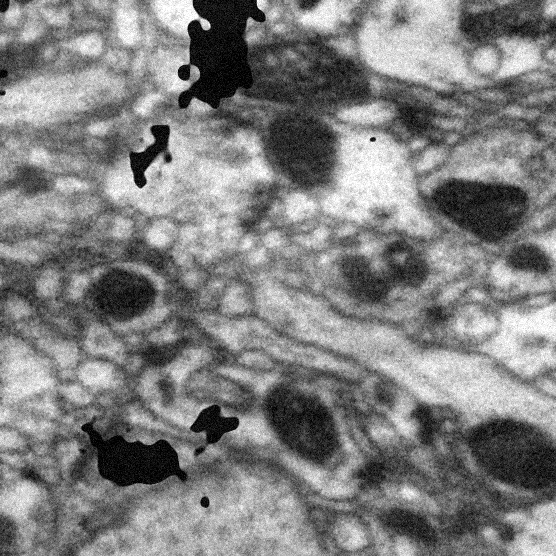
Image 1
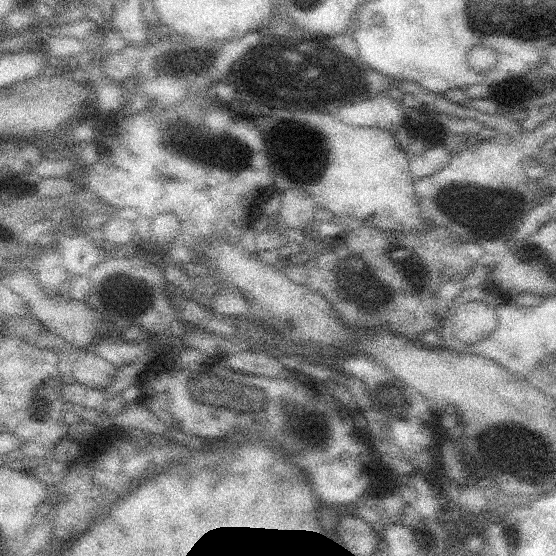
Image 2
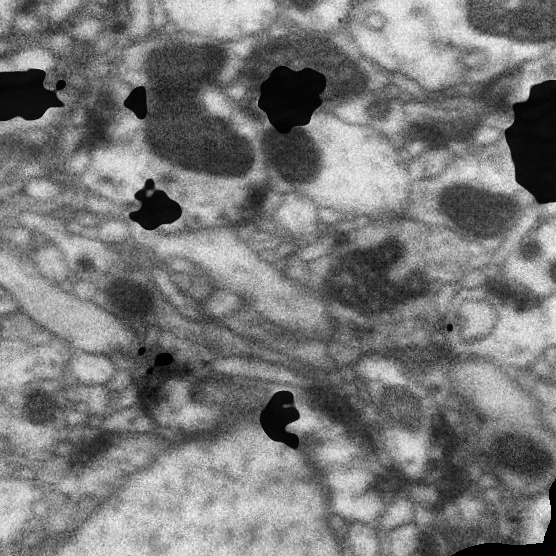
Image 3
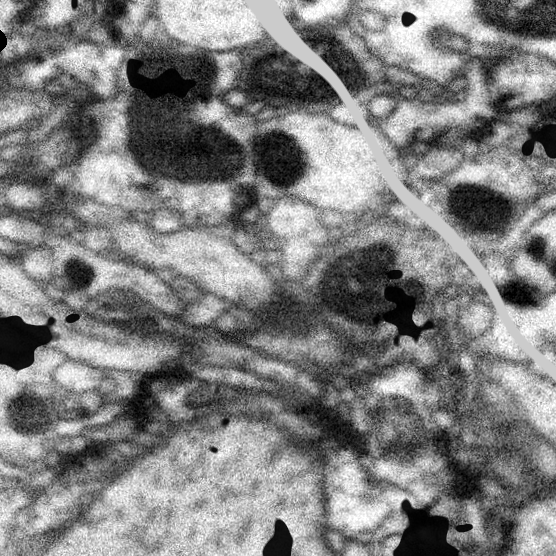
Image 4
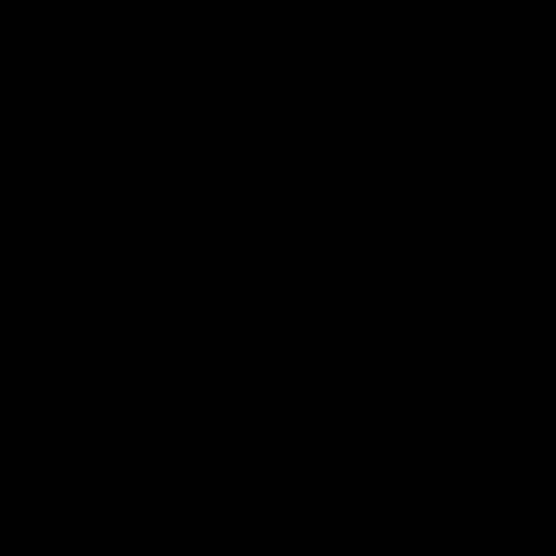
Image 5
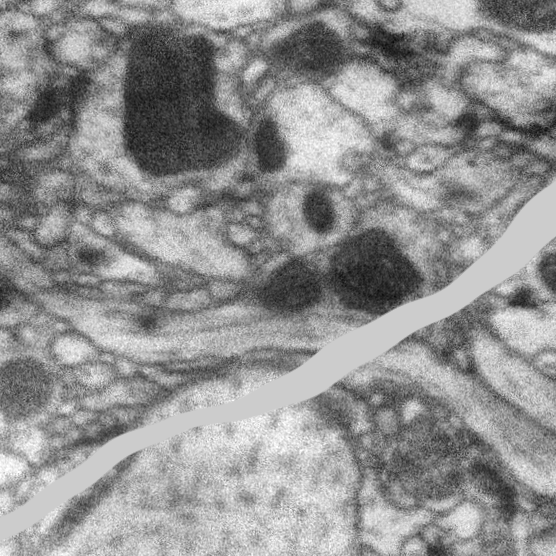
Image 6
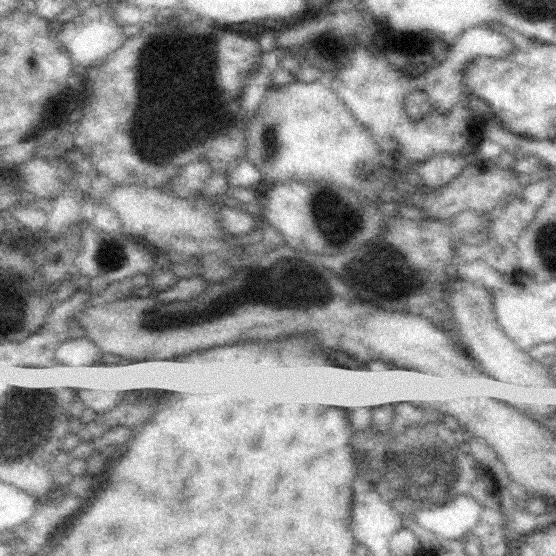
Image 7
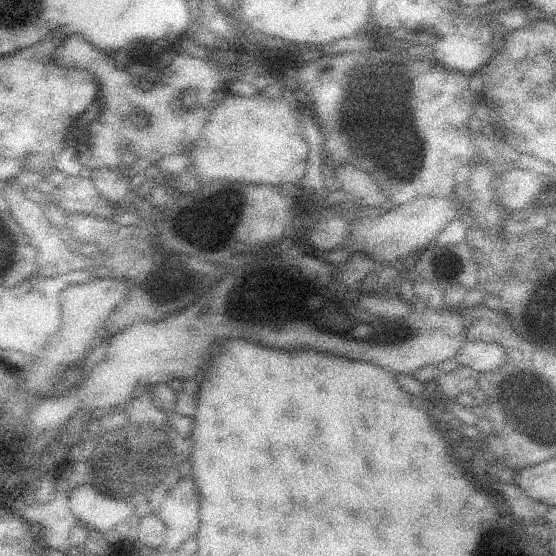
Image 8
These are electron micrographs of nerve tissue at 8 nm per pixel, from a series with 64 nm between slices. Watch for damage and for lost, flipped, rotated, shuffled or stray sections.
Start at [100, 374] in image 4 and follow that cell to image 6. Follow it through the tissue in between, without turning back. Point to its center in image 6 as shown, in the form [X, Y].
[72, 349]

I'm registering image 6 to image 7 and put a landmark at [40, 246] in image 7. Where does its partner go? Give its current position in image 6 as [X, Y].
[33, 244]

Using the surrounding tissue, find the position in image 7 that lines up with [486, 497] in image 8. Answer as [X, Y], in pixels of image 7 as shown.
[67, 522]

